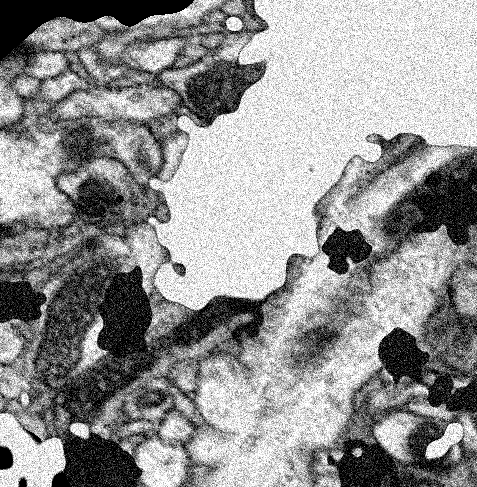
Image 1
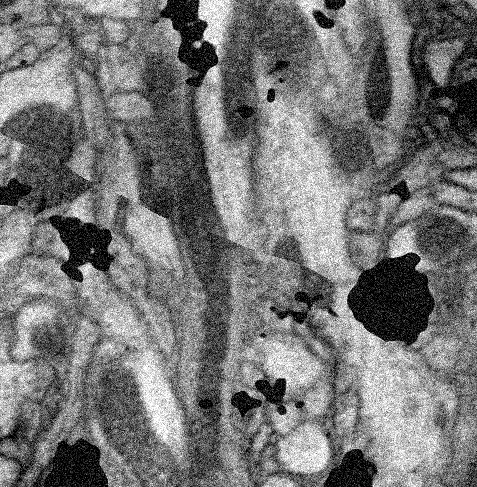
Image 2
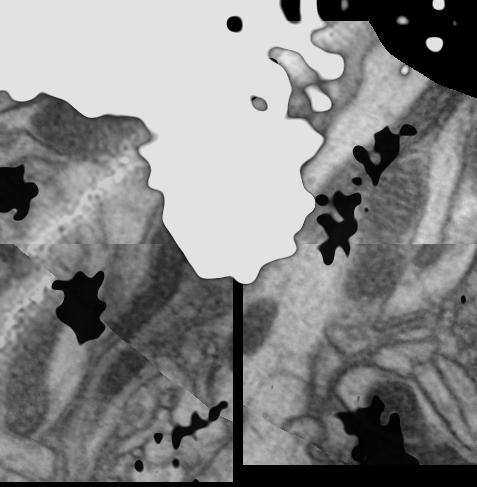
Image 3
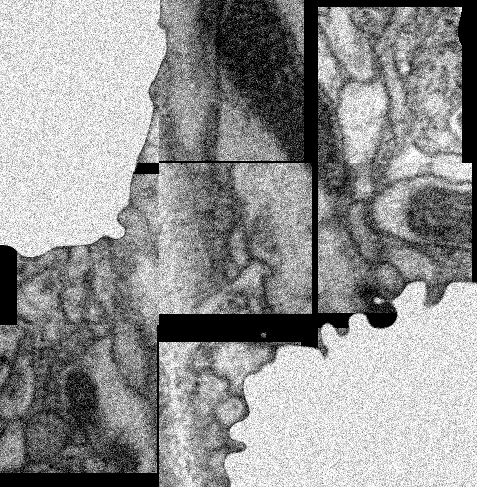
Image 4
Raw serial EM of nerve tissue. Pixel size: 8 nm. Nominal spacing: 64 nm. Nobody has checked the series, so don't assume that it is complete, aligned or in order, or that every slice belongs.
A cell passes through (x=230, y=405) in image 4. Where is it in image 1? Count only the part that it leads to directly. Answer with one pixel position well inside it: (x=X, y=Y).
(x=175, y=427)

